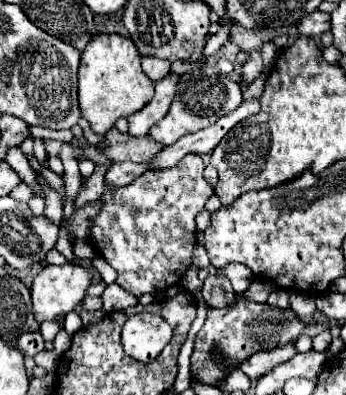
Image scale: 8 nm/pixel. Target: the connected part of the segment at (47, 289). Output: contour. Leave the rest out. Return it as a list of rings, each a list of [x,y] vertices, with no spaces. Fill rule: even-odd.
[[[66,262],[64,266],[46,266],[42,272],[34,278],[30,286],[32,294],[32,312],[36,322],[46,322],[46,320],[64,320],[64,316],[70,310],[76,310],[78,304],[84,300],[86,288],[90,286],[90,272],[86,268],[74,266]]]

